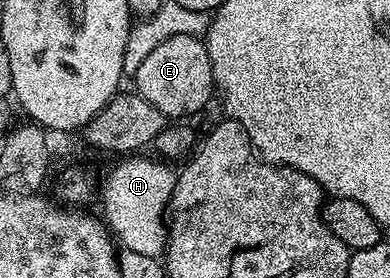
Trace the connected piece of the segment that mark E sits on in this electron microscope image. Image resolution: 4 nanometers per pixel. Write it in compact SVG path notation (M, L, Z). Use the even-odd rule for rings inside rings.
M175 34L156 41L151 54L136 65L136 76L136 91L166 118L193 118L189 116L203 111L209 99L215 96L211 58L205 49L204 39L199 36Z

